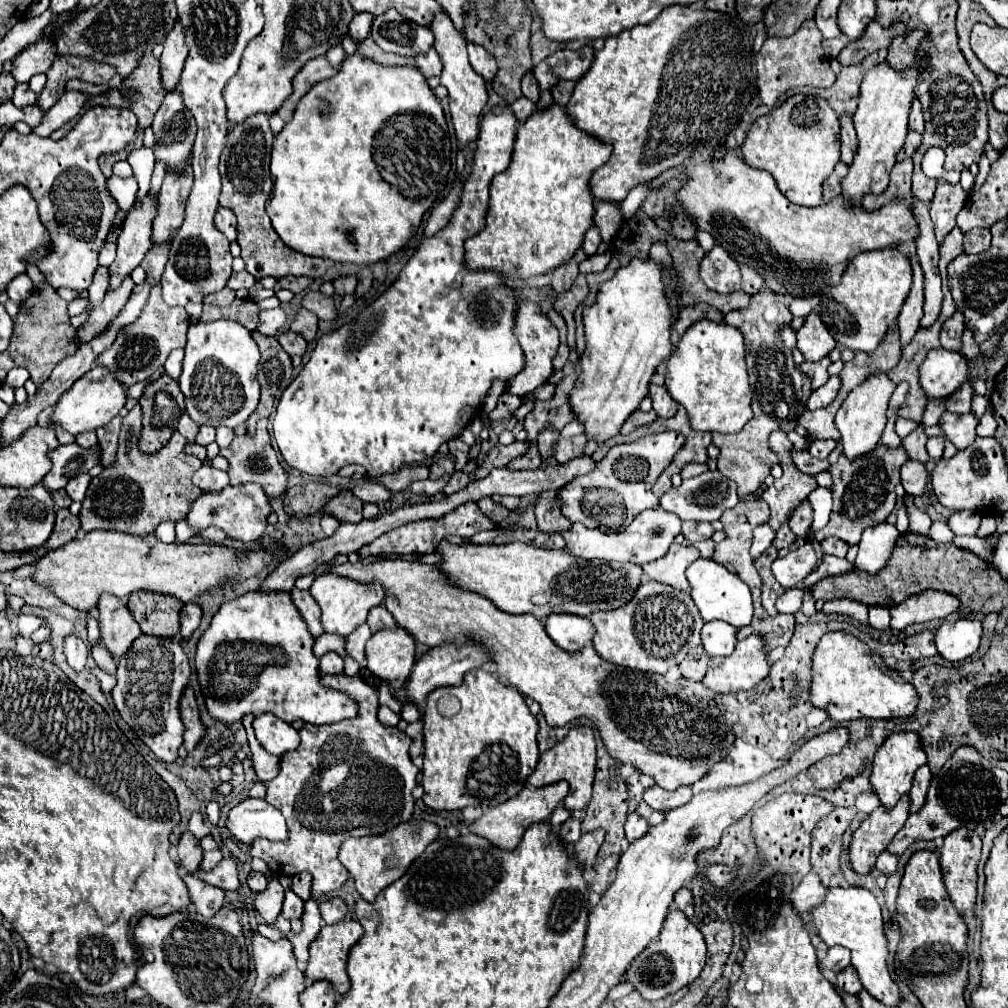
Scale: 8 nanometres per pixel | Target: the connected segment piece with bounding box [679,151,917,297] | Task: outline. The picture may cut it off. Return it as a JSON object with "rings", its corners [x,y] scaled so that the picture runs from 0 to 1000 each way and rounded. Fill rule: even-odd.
{"rings":[[[697,150],[686,158],[680,170],[680,184],[674,189],[678,205],[686,211],[689,223],[703,229],[713,243],[717,243],[733,261],[745,263],[757,273],[759,281],[769,291],[779,291],[787,295],[805,295],[816,291],[824,283],[830,283],[840,261],[858,249],[876,247],[882,243],[892,243],[906,239],[910,235],[910,223],[902,209],[902,199],[886,199],[876,207],[862,211],[852,207],[842,207],[834,195],[811,205],[787,203],[771,186],[769,178],[761,170],[751,170],[743,166],[729,150],[723,150],[717,160],[703,162],[705,150]]]}

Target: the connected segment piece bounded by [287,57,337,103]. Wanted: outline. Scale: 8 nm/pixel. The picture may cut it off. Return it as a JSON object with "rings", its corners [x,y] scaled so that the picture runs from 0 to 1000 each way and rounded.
{"rings":[[[313,57],[313,59],[305,61],[305,63],[301,64],[301,68],[293,74],[293,78],[291,78],[291,92],[287,94],[285,100],[295,102],[313,82],[322,80],[322,78],[330,76],[332,72],[334,72],[334,68],[328,66],[328,64],[322,61],[322,57]]]}

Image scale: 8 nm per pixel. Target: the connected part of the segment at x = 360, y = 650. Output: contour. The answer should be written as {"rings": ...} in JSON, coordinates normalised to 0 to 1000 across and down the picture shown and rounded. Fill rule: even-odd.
{"rings":[[[358,620],[356,624],[352,624],[346,632],[344,632],[344,650],[348,654],[352,654],[356,660],[362,658],[362,638],[368,632],[368,624],[366,620]]]}

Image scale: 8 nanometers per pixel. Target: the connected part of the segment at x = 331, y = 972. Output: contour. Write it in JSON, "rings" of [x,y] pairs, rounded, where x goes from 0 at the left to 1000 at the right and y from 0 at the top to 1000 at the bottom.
{"rings":[[[344,910],[332,918],[322,918],[316,924],[314,932],[307,938],[307,955],[303,967],[311,973],[324,971],[336,985],[344,985],[344,947],[358,928],[360,920],[354,912]]]}

